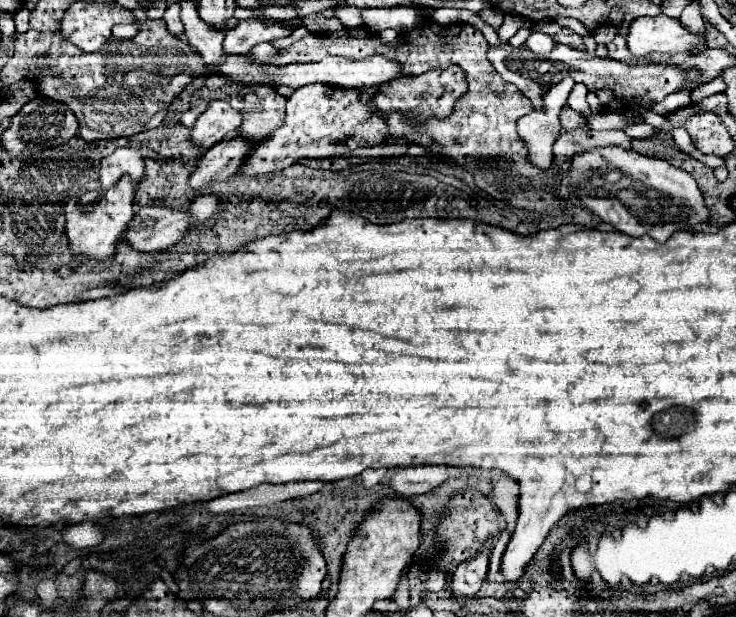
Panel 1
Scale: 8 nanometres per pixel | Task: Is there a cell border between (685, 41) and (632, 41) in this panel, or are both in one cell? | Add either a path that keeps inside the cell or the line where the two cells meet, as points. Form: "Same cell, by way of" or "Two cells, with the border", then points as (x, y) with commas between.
Same cell, by way of (658, 36)

